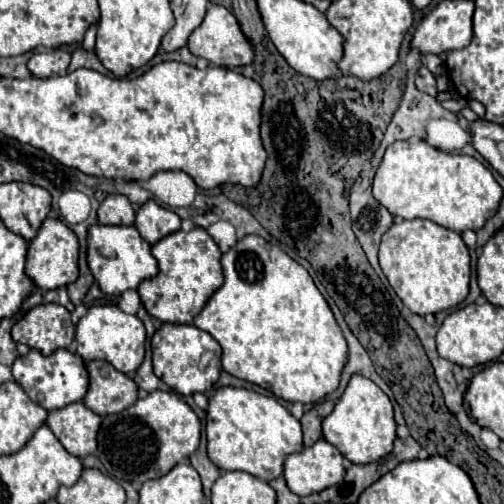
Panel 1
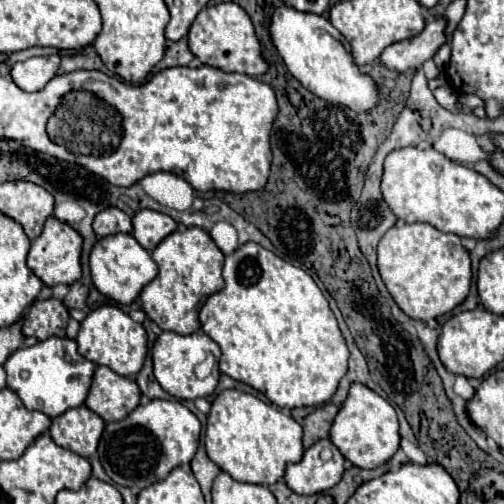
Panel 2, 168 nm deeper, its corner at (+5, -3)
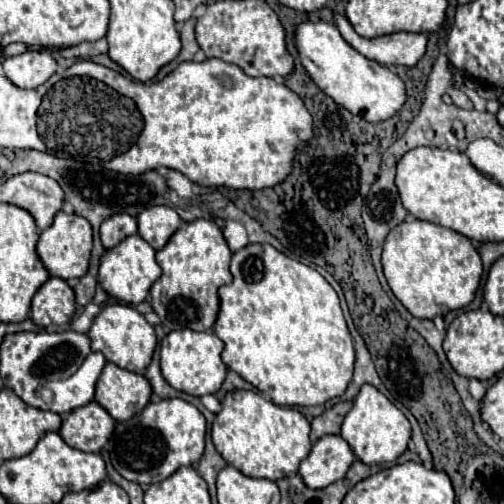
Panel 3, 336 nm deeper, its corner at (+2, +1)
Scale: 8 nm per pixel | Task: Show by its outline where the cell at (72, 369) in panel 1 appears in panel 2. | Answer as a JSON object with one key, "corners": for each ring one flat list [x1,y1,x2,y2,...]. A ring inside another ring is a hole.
{"corners":[[47,339,33,347,21,347,5,361,7,387,13,389,29,411,41,411,51,419,71,407,85,403,95,365,77,353,77,343,71,339]]}

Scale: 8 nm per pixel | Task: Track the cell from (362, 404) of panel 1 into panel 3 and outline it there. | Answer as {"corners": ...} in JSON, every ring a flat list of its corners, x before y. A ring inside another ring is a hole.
{"corners":[[366,385,358,393,358,397,354,399,354,407,346,415,340,435,348,441,354,455,362,463,374,465,374,463,392,463,392,461,396,461,408,447,412,427,410,427,408,419,404,417,404,413,396,405,392,405,376,387]]}

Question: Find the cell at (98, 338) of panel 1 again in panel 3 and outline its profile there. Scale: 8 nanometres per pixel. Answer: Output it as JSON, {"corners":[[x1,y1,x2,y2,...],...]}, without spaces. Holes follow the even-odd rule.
{"corners":[[106,305,98,317,94,319,88,337,92,341,92,351,100,351,106,361,116,363,122,369,134,371,134,373,144,373,146,367,150,365,150,359,154,355,156,349,156,333,154,327,144,319,142,313,138,313,136,309,128,307,128,305]]}

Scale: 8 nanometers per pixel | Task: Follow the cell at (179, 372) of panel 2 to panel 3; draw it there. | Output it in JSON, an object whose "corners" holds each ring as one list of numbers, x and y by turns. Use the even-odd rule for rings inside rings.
{"corners":[[182,329,182,331,172,331,170,335,164,337,160,345,160,367,164,379,178,391,184,391,188,395,206,395,206,393,216,393,226,377,226,365,220,359,220,353,224,349,224,343,210,331,192,331,192,329]]}

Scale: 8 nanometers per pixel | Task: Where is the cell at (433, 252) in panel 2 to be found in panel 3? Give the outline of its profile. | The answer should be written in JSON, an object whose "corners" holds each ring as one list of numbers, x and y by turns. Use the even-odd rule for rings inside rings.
{"corners":[[406,219,404,223,400,223,388,233,384,241,382,265,384,265,384,275,388,279,392,293,418,319,434,319,436,315,446,315,448,311,470,305,474,301,476,289,480,287,480,279,484,271,480,255,468,237,452,229,434,225,430,221,420,221,420,219]]}

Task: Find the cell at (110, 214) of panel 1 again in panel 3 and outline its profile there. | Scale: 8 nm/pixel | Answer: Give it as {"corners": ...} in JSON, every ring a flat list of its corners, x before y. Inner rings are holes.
{"corners":[[112,215,100,227,100,237,102,237,106,251,110,251,122,239,136,235,136,233,138,233,138,225,136,225,136,219,130,215]]}

